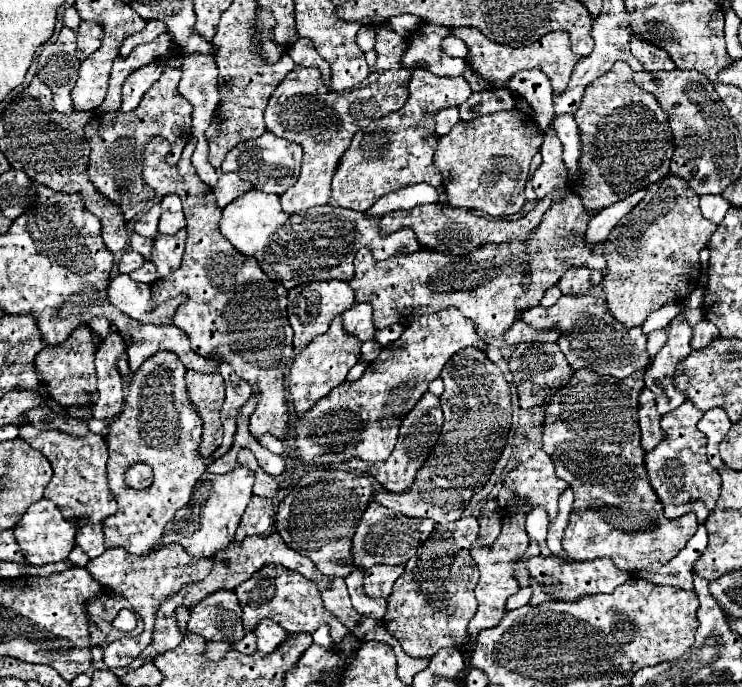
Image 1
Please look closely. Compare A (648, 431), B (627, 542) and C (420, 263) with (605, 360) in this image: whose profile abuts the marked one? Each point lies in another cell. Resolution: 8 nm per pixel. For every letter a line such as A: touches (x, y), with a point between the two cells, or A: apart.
A: apart
B: touches (610, 375)
C: touches (527, 309)

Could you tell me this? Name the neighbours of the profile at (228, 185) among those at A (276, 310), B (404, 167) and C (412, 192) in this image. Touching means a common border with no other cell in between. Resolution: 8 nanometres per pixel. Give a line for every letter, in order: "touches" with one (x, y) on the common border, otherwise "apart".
A: touches (215, 198)
B: apart
C: apart

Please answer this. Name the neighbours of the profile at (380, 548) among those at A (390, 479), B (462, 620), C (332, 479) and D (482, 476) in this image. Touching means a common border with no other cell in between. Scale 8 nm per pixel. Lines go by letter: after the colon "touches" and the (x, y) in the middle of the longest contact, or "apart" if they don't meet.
A: apart
B: touches (420, 545)
C: touches (355, 531)
D: touches (403, 514)

